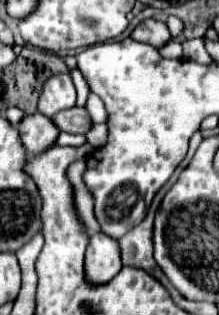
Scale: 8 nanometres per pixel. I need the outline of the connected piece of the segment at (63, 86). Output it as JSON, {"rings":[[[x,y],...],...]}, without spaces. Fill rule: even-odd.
{"rings":[[[55,74],[49,76],[43,84],[43,90],[39,94],[39,112],[47,118],[57,114],[59,110],[67,110],[75,106],[75,86],[71,80],[71,74]]]}

